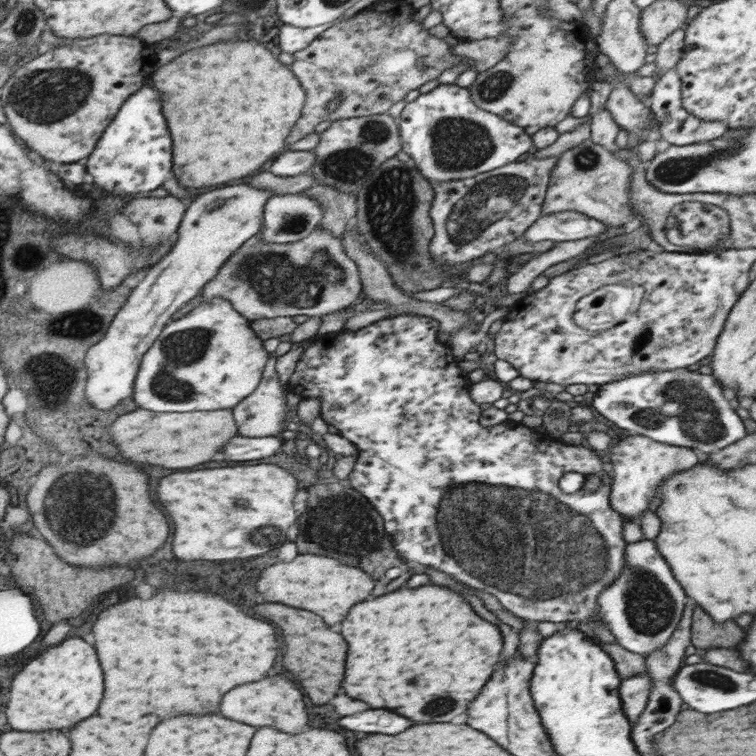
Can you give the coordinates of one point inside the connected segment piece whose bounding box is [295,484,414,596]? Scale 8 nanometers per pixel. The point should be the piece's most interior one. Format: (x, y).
(332, 522)

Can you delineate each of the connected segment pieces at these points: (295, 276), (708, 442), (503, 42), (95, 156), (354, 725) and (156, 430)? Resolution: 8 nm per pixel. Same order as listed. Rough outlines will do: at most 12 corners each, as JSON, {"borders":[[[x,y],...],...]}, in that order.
{"borders":[[[325,228],[251,236],[202,292],[248,321],[353,308],[357,264]],[[687,368],[604,384],[618,428],[700,462],[747,435],[718,380]],[[508,36],[460,42],[451,51],[480,74],[508,54]],[[144,86],[90,154],[106,192],[156,190],[172,172],[158,90]],[[388,710],[344,716],[338,724],[352,732],[396,734],[412,720]],[[230,410],[148,412],[110,426],[132,462],[190,468],[236,434]]]}

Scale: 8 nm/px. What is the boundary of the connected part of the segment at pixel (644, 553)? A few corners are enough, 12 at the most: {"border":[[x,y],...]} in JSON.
{"border":[[655,541],[625,546],[597,597],[626,651],[668,642],[688,596]]}

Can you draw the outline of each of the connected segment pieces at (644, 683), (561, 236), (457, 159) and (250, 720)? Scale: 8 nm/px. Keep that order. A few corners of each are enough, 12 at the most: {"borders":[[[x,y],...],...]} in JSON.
{"borders":[[[648,672],[621,679],[619,695],[632,726],[653,686]],[[576,211],[540,215],[530,242],[580,240],[604,223]],[[442,83],[407,102],[403,146],[430,182],[516,162],[525,129]],[[272,676],[222,700],[230,720],[300,734],[304,694]]]}

